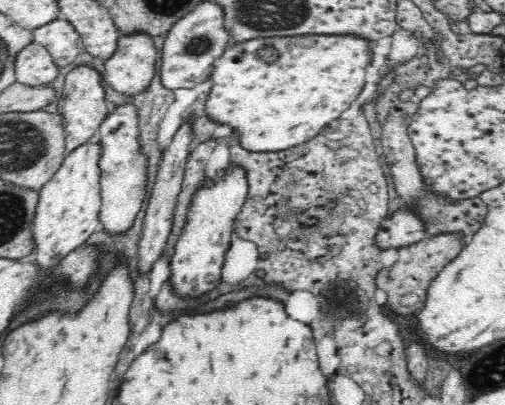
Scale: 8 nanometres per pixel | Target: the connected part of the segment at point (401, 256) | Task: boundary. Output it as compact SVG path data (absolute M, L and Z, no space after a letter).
M461 232L445 233L440 235L433 235L429 238L424 238L422 241L412 243L405 247L398 249L398 259L390 267L381 268L376 275L376 284L387 293L387 307L393 308L395 313L402 313L403 315L412 314L423 308L426 301L426 293L429 285L437 274L452 260L457 257L468 239L461 234Z

